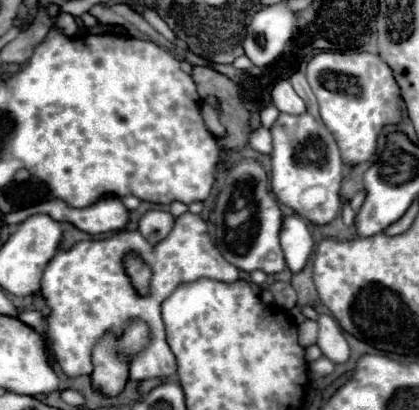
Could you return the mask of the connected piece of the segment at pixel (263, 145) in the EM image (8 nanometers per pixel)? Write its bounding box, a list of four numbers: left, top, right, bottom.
[249,127,271,153]

